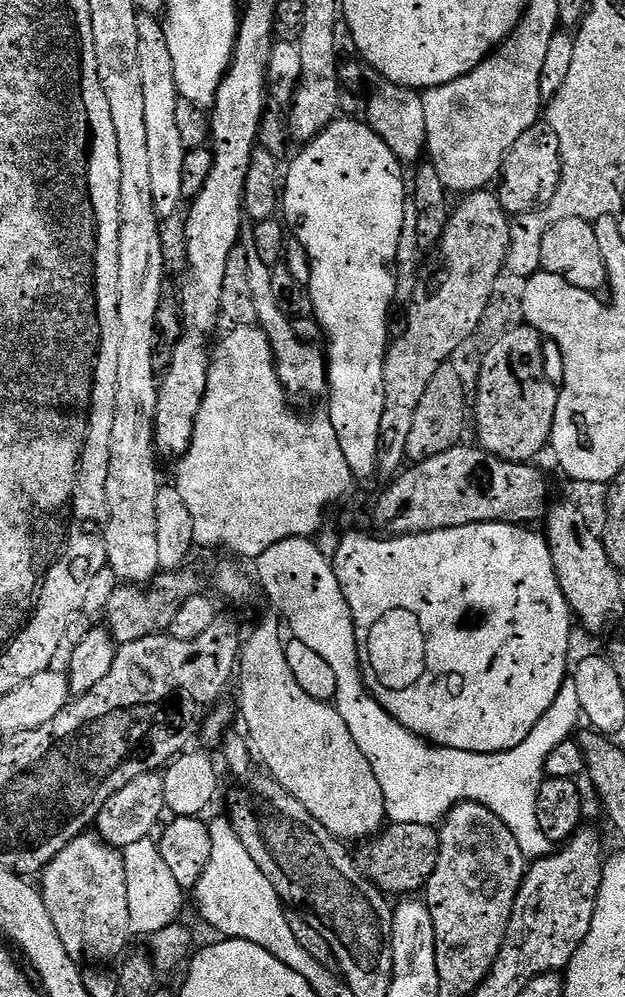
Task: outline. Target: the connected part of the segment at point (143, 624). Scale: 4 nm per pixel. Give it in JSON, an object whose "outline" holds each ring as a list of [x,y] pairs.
{"outline":[[[164,570],[156,575],[147,586],[137,586],[134,584],[121,583],[120,588],[116,588],[108,596],[108,601],[104,604],[104,620],[109,634],[117,645],[138,642],[147,636],[154,636],[163,633],[170,624],[170,614],[180,607],[182,602],[186,602],[191,596],[197,595],[196,576],[187,570]]]}

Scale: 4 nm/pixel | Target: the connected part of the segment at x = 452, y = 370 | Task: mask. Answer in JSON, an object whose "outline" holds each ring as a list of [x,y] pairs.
{"outline":[[[449,362],[442,365],[438,374],[430,378],[430,386],[422,394],[418,402],[418,410],[414,410],[414,422],[410,422],[410,434],[403,437],[404,456],[412,462],[419,462],[426,458],[434,458],[434,454],[442,454],[446,450],[457,447],[461,443],[460,435],[464,432],[464,412],[466,416],[466,404],[464,408],[464,380],[460,372],[455,368],[455,363]]]}

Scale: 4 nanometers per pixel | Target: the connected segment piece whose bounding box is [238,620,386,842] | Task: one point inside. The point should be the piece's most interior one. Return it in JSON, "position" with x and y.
{"position":[285,725]}

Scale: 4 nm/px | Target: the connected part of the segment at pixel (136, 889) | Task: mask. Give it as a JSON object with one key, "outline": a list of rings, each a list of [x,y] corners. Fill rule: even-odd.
{"outline":[[[149,838],[142,842],[134,842],[134,846],[126,846],[122,849],[124,857],[124,877],[126,878],[126,906],[128,907],[128,931],[133,937],[143,936],[149,938],[160,930],[164,930],[171,924],[181,919],[180,911],[184,908],[185,889],[170,874],[166,861],[160,853],[160,845],[155,839]]]}

